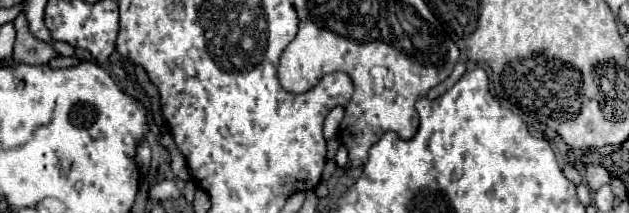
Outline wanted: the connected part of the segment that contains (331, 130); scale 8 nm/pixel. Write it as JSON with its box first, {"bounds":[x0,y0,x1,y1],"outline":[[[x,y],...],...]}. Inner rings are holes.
{"bounds":[323,106,345,140],"outline":[[[335,106],[335,108],[329,112],[329,116],[325,118],[323,136],[325,136],[327,140],[329,140],[329,138],[333,138],[333,136],[337,134],[339,124],[341,124],[341,120],[343,120],[343,114],[345,114],[345,108],[343,108],[343,106]]]}

